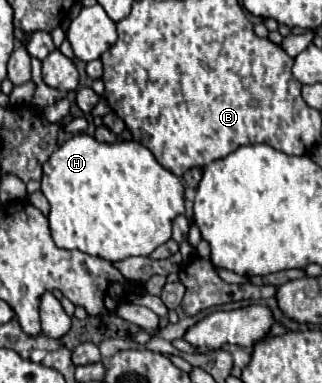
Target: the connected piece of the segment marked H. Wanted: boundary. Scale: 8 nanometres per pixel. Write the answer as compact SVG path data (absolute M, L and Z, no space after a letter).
M76 134L52 152L44 164L42 194L50 202L50 230L58 248L80 250L104 260L124 260L130 256L148 256L154 248L168 242L172 222L184 214L184 186L178 176L164 170L152 152L138 142L104 144L88 134Z

